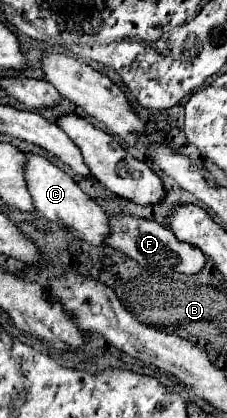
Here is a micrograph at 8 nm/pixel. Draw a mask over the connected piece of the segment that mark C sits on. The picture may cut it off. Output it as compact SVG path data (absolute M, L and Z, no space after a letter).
M24 153L24 177L30 191L30 197L34 201L34 209L42 211L42 215L50 221L56 221L58 225L68 227L72 233L78 233L80 239L88 241L90 245L104 245L104 237L108 235L108 215L102 211L100 205L96 205L78 185L76 181L66 175L62 169L52 165L46 157L38 153Z

